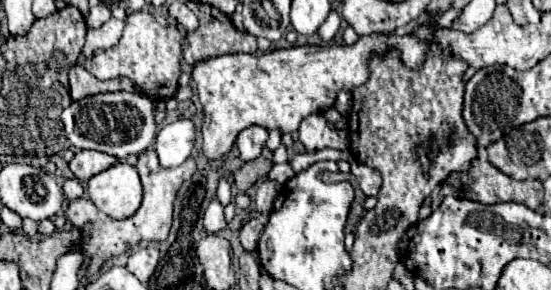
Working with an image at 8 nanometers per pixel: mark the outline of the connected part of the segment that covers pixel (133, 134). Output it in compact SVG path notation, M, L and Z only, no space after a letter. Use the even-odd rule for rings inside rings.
M138 92L94 94L84 100L72 102L62 112L66 138L80 150L98 150L124 160L128 154L140 154L154 142L156 124L152 116L152 102ZM116 116L116 118L114 118ZM116 120L116 122L114 122Z

